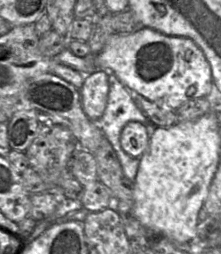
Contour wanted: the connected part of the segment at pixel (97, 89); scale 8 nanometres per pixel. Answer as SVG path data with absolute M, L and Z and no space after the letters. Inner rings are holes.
M94 70L85 75L80 96L83 111L91 121L99 120L105 111L109 94L109 73Z

